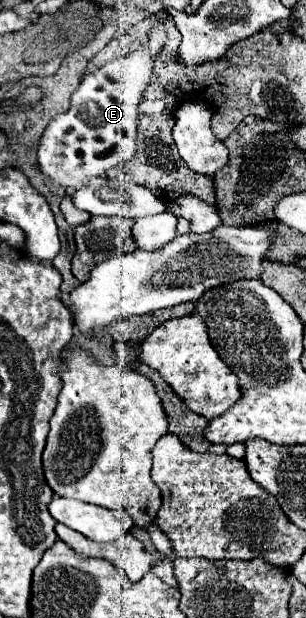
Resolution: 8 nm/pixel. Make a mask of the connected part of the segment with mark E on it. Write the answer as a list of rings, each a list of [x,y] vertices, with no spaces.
[[[158,25],[150,31],[148,45],[122,59],[114,59],[96,73],[84,77],[72,95],[70,109],[62,115],[56,115],[46,127],[38,147],[38,167],[52,181],[64,185],[68,193],[86,185],[92,177],[104,177],[108,169],[134,157],[138,135],[138,103],[142,101],[142,93],[152,75],[150,71],[154,59],[164,39],[166,31]]]

